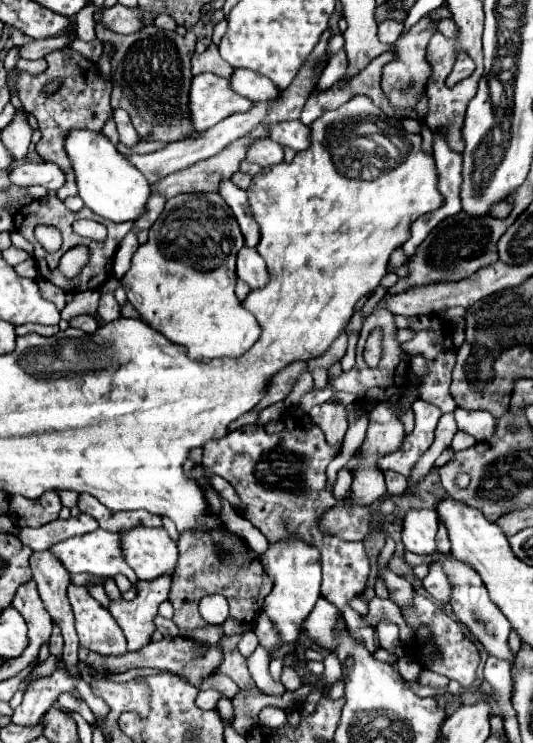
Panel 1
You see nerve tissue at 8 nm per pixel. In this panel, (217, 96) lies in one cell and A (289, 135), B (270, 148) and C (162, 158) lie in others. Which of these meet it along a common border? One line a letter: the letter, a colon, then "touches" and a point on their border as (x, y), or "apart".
A: apart
B: apart
C: touches (228, 116)

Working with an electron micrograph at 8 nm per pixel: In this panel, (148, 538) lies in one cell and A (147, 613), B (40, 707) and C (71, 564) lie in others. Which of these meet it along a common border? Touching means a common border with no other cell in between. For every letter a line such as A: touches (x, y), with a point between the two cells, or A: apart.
A: touches (155, 577)
B: apart
C: touches (125, 559)

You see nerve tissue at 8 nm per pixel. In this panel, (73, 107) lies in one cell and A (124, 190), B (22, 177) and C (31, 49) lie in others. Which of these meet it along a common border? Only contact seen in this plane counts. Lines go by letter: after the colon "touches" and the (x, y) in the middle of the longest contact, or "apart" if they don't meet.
A: touches (67, 153)
B: touches (60, 169)
C: touches (56, 50)

